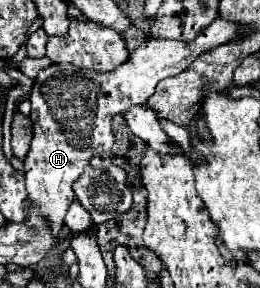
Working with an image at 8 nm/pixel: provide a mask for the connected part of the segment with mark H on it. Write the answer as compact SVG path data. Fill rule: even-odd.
M215 19L191 43L151 39L147 45L137 47L129 55L127 63L109 73L77 69L69 63L49 65L47 69L39 71L31 89L29 117L33 123L33 141L23 161L25 183L31 201L31 211L27 215L29 225L39 227L39 219L45 217L53 233L57 233L75 197L71 185L75 183L75 179L79 179L79 175L91 163L93 157L109 153L115 143L111 119L133 105L143 105L153 95L161 79L181 73L201 53L211 51L213 47L227 43L231 39L237 39L241 33L243 31L239 29L239 25L229 23L225 19Z

